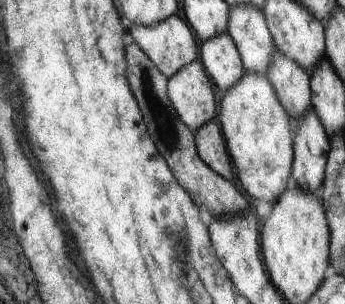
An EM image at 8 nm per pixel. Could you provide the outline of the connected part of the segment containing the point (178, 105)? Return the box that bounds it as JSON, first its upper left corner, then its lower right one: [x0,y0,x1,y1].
[167,59,216,132]

